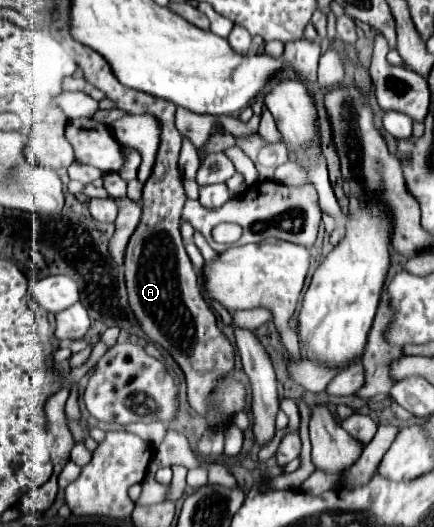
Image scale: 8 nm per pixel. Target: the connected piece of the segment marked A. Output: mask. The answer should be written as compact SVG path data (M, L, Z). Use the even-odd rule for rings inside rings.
M76 43L74 53L86 81L100 89L114 103L114 109L120 109L126 115L146 113L156 117L160 123L160 147L156 163L152 167L152 175L144 183L142 193L142 219L126 247L126 287L130 307L144 333L154 343L168 349L176 363L182 367L188 383L188 403L196 413L202 413L202 409L206 409L206 397L210 397L210 389L214 389L214 381L218 381L222 373L230 373L234 369L234 347L218 329L216 315L202 297L198 277L180 237L180 213L186 201L186 193L182 187L182 177L178 177L178 153L182 147L182 135L174 127L176 105L170 105L170 101L158 101L158 97L146 97L146 93L138 93L134 89L126 89L116 81L116 75L112 73L108 61L94 49Z

